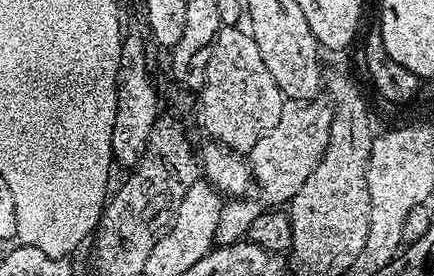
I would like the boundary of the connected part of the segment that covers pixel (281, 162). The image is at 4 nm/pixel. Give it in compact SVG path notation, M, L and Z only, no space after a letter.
M327 99L284 100L278 122L264 137L254 143L246 154L251 169L251 179L256 186L256 196L245 195L243 198L232 198L223 205L215 243L235 244L247 237L250 222L258 218L258 214L279 209L287 205L302 190L302 182L310 178L314 166L322 158L326 150L326 142L330 142L330 124L332 122L332 105Z

